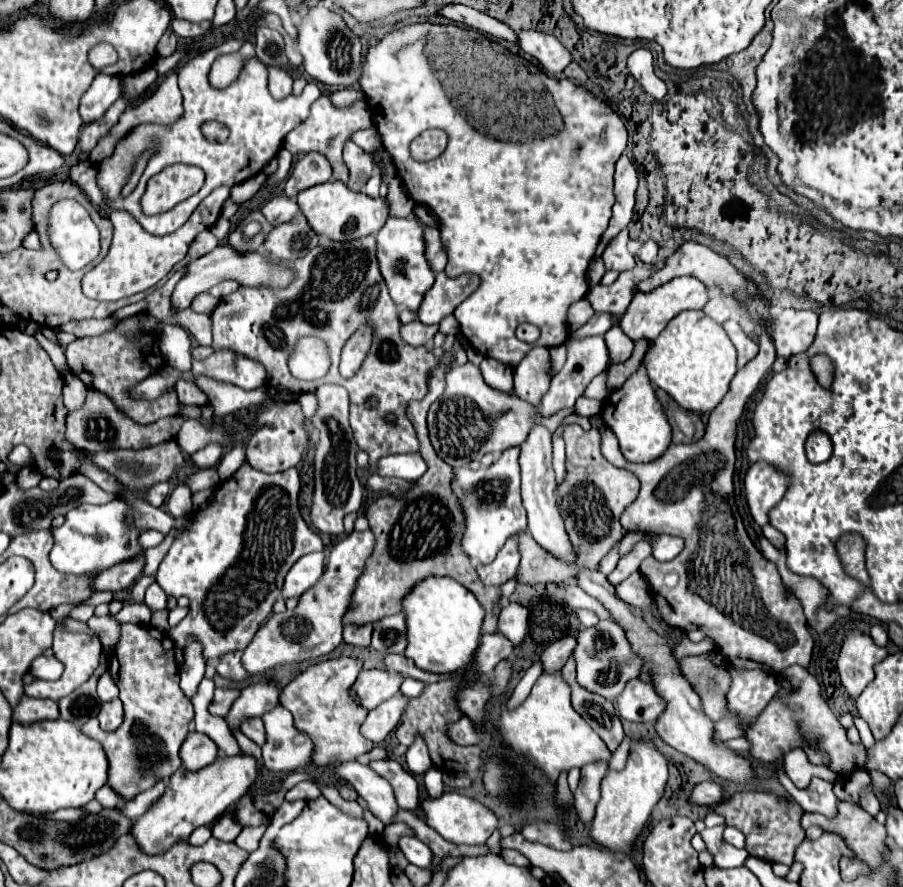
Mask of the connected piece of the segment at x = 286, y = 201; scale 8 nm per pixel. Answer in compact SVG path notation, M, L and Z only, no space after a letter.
M285 194L273 196L273 198L261 208L261 214L265 216L265 220L267 220L271 226L277 226L277 224L283 224L283 222L291 220L297 212L299 212L299 206L297 206L295 198L287 198Z

